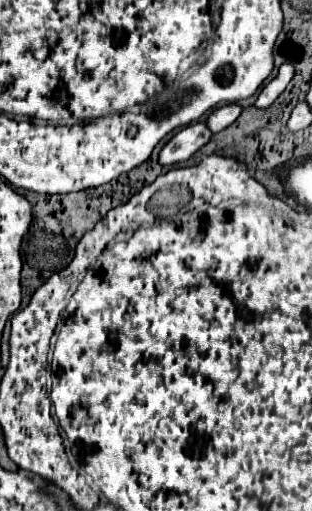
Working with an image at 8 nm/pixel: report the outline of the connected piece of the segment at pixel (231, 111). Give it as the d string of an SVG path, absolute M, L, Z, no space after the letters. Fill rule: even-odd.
M225 104L225 106L215 108L215 110L209 114L209 118L207 118L209 130L211 130L211 132L221 132L221 130L225 130L227 126L231 126L231 124L239 118L241 110L243 110L243 108L241 108L239 104Z

